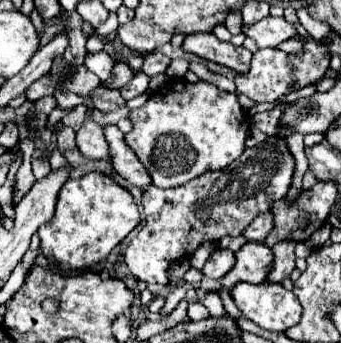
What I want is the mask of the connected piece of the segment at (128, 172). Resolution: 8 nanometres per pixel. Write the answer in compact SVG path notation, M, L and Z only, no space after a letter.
M105 125L105 139L109 143L109 153L111 153L111 161L115 171L127 179L131 185L137 185L141 189L149 187L153 181L149 177L149 173L143 169L141 161L137 159L137 155L125 145L123 141L123 133L119 131L117 125Z

